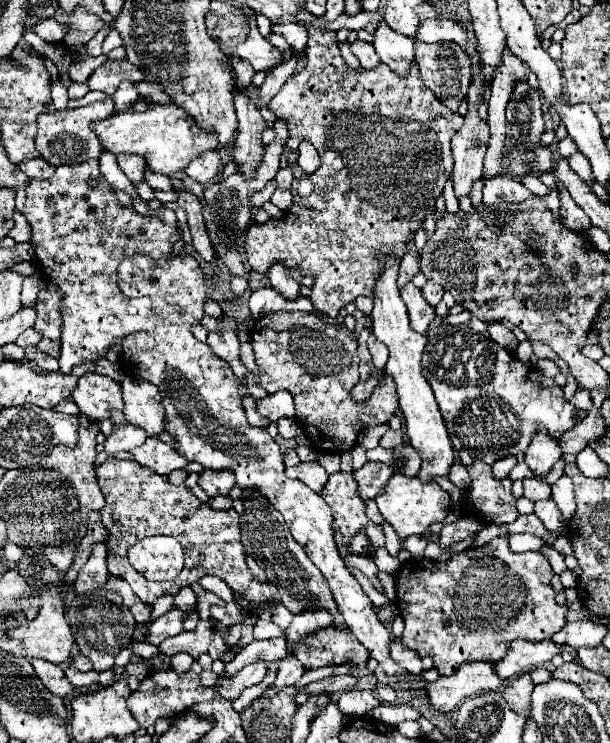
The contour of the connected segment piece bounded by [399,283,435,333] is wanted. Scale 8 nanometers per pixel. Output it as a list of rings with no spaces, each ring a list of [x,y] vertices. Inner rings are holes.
[[[407,283],[399,291],[401,291],[401,299],[407,305],[411,327],[417,333],[425,333],[427,327],[429,327],[429,323],[435,319],[435,309],[429,307],[429,303],[423,299],[421,289],[417,289],[413,283]]]

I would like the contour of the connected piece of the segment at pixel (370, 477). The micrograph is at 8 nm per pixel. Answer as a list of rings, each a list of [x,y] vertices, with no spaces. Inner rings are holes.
[[[367,461],[361,469],[353,471],[353,479],[357,481],[357,493],[363,501],[375,499],[383,493],[385,483],[395,475],[401,465],[385,465],[379,461]]]

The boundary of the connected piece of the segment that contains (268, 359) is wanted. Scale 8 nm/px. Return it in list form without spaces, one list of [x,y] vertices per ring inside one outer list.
[[[277,311],[277,313],[269,313],[269,315],[253,321],[251,345],[253,345],[255,361],[259,365],[261,387],[267,389],[269,393],[285,389],[293,395],[296,409],[295,418],[301,422],[307,437],[311,439],[311,443],[315,445],[317,451],[343,453],[343,451],[353,449],[361,429],[389,423],[389,419],[395,415],[395,411],[399,407],[395,383],[388,374],[383,379],[383,383],[379,383],[375,387],[375,391],[369,399],[357,403],[351,397],[351,389],[359,383],[357,339],[345,325],[325,323],[321,317],[317,317],[313,313],[305,313],[305,311]]]

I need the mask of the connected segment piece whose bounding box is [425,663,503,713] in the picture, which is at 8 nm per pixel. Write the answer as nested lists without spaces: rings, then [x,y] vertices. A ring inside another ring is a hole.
[[[465,663],[453,675],[425,683],[425,697],[431,707],[449,713],[479,691],[497,691],[503,681],[495,675],[495,663]]]

